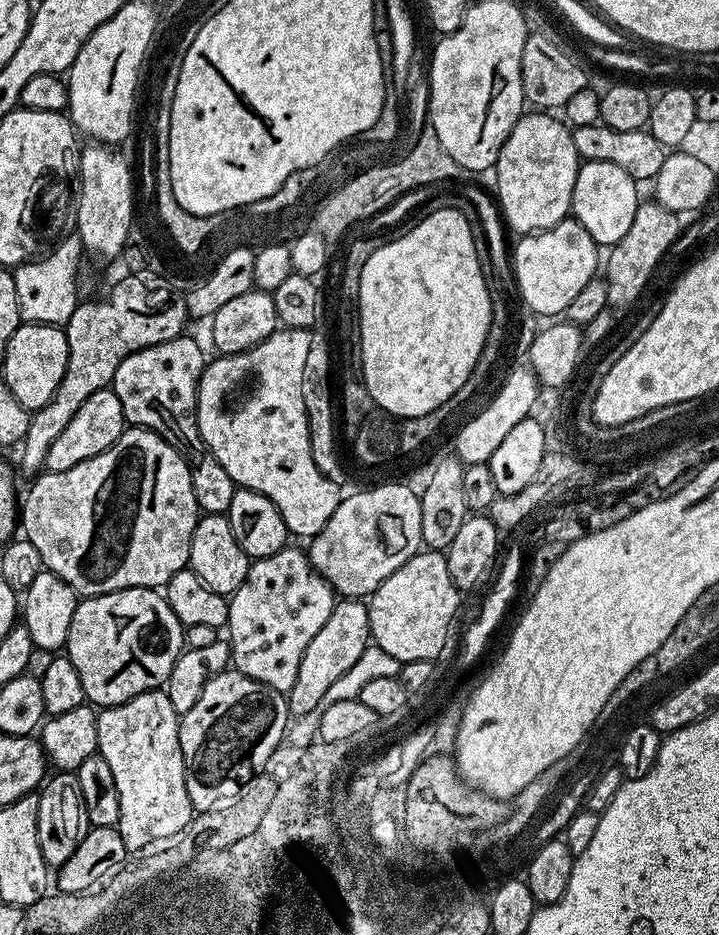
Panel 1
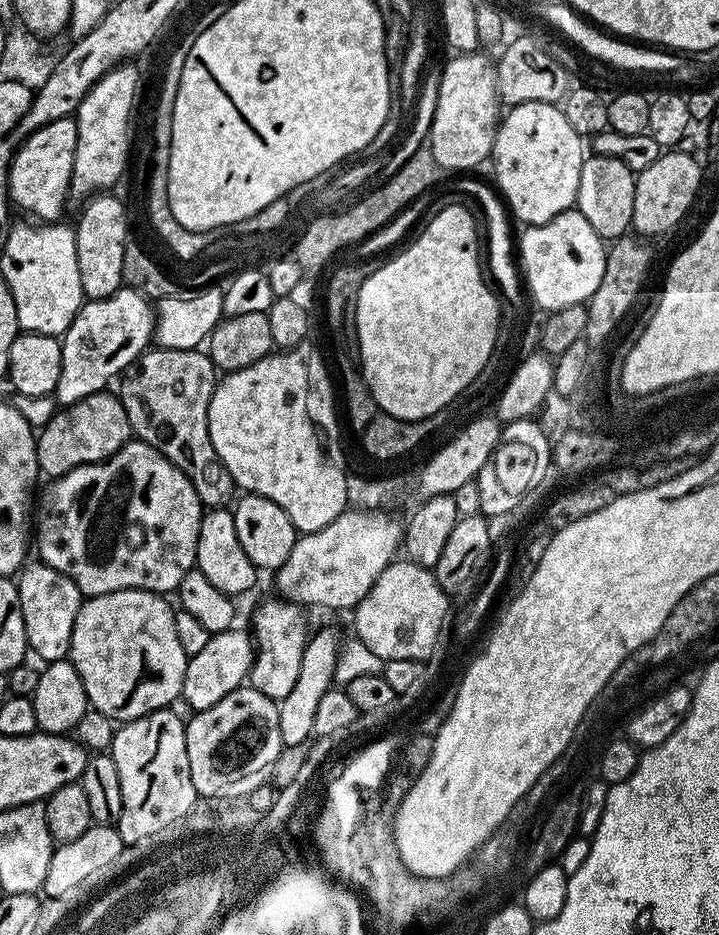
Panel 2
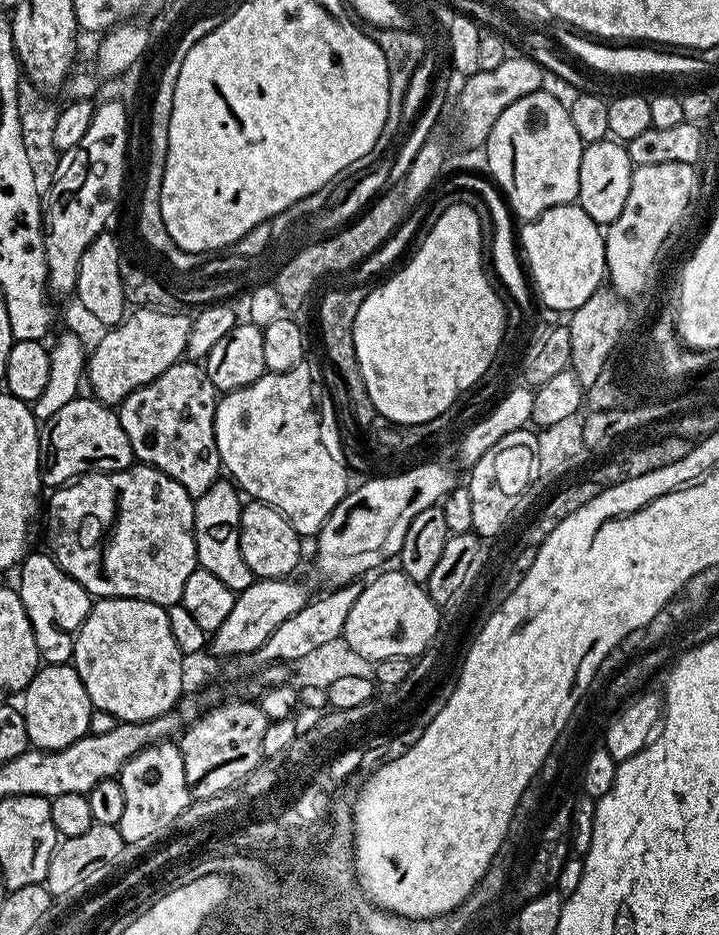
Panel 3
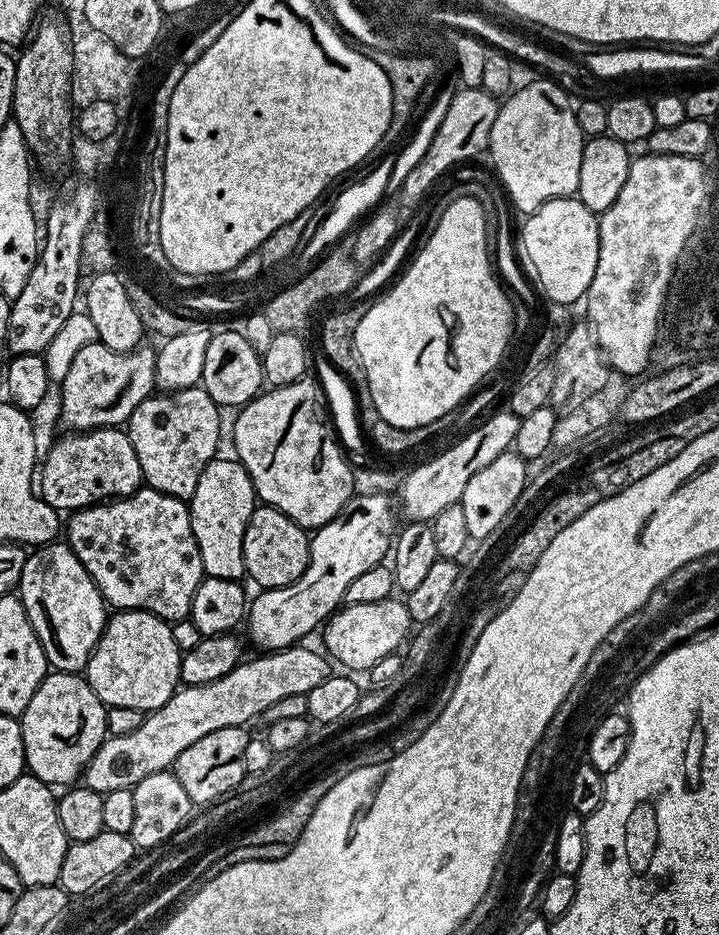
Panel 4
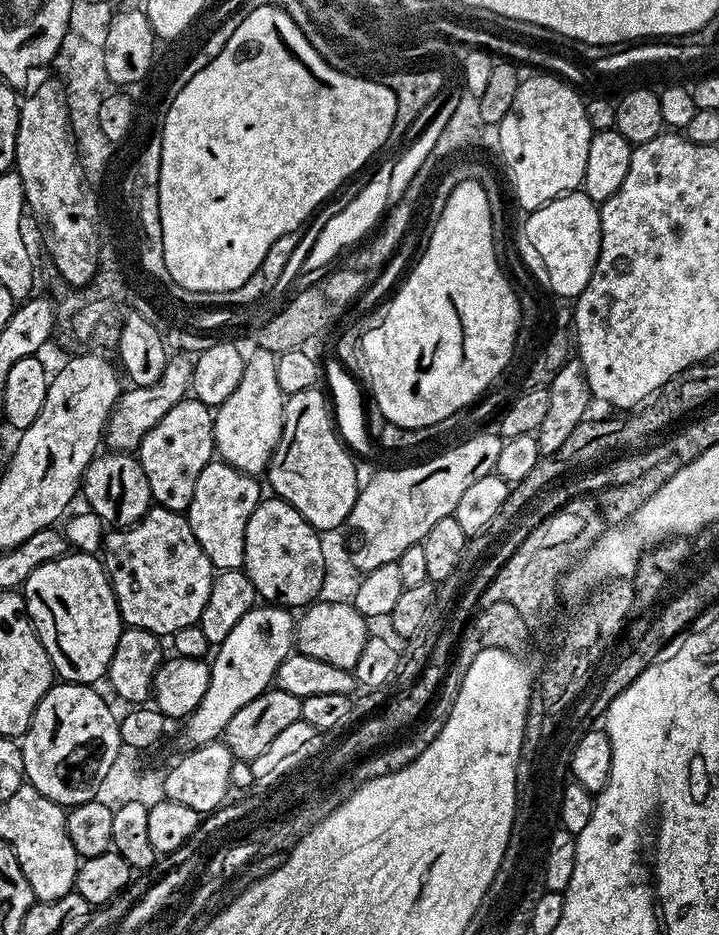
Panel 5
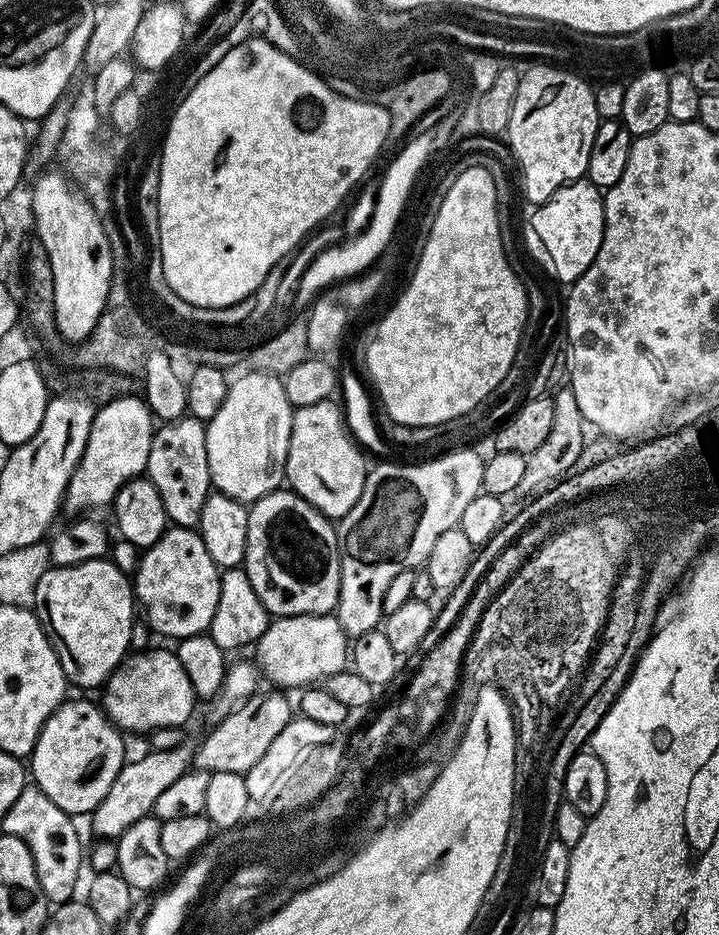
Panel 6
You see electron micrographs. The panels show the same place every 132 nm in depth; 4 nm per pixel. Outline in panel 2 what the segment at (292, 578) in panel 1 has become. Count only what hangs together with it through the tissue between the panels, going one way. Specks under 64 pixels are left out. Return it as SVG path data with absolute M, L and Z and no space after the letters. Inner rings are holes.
M283 598L275 599L262 603L254 614L252 632L257 652L247 683L260 694L266 694L266 698L279 702L286 698L298 679L310 629L306 626L305 611L299 605Z

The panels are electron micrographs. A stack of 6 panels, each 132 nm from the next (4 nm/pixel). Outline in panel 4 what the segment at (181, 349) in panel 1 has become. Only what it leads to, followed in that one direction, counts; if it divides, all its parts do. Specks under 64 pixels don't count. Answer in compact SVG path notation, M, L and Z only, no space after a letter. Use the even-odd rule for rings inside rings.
M202 386L146 397L126 422L130 446L134 446L134 454L138 454L138 466L144 475L143 483L162 494L170 494L185 502L191 501L202 470L206 470L210 461L217 459L216 447L220 444L220 415L222 415L220 405L214 402L214 398L210 398L210 394L206 394Z

